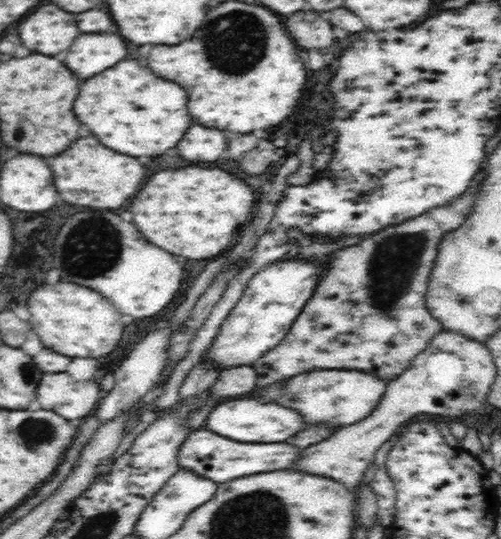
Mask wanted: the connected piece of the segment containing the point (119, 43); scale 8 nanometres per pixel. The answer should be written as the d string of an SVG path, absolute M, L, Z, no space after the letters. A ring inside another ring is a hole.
M81 34L67 52L67 66L79 76L89 78L113 68L127 56L127 42L117 34Z

